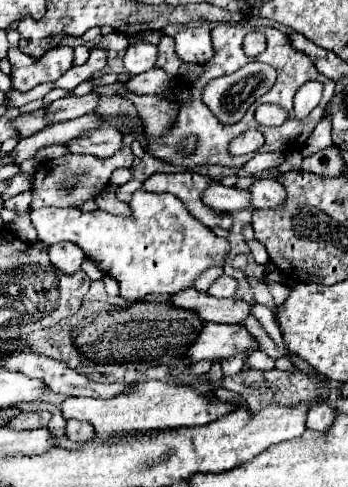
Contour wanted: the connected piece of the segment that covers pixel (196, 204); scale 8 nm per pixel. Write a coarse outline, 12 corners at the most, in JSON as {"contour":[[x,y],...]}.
{"contour":[[152,174],[142,188],[170,192],[210,228],[232,228],[232,216],[202,202],[210,176]]}

